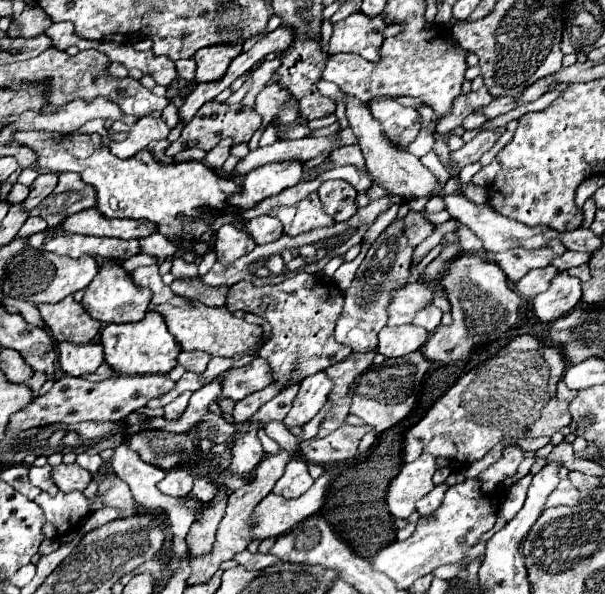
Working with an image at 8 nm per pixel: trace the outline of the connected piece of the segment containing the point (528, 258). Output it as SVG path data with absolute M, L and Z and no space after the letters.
M556 240L538 250L512 248L512 250L500 252L500 254L492 254L492 260L502 268L502 272L506 274L506 280L516 284L528 270L548 266L562 252L564 252L564 246Z

